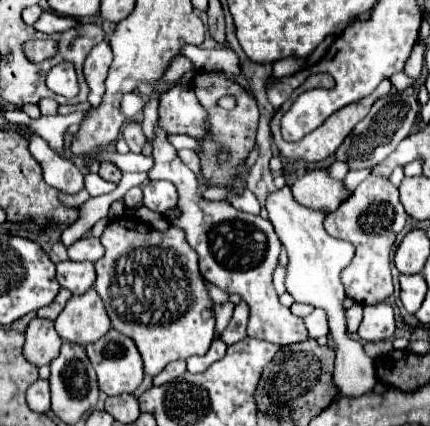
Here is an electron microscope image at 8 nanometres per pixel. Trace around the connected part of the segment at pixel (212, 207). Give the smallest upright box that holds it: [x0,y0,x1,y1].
[150,122,308,344]

